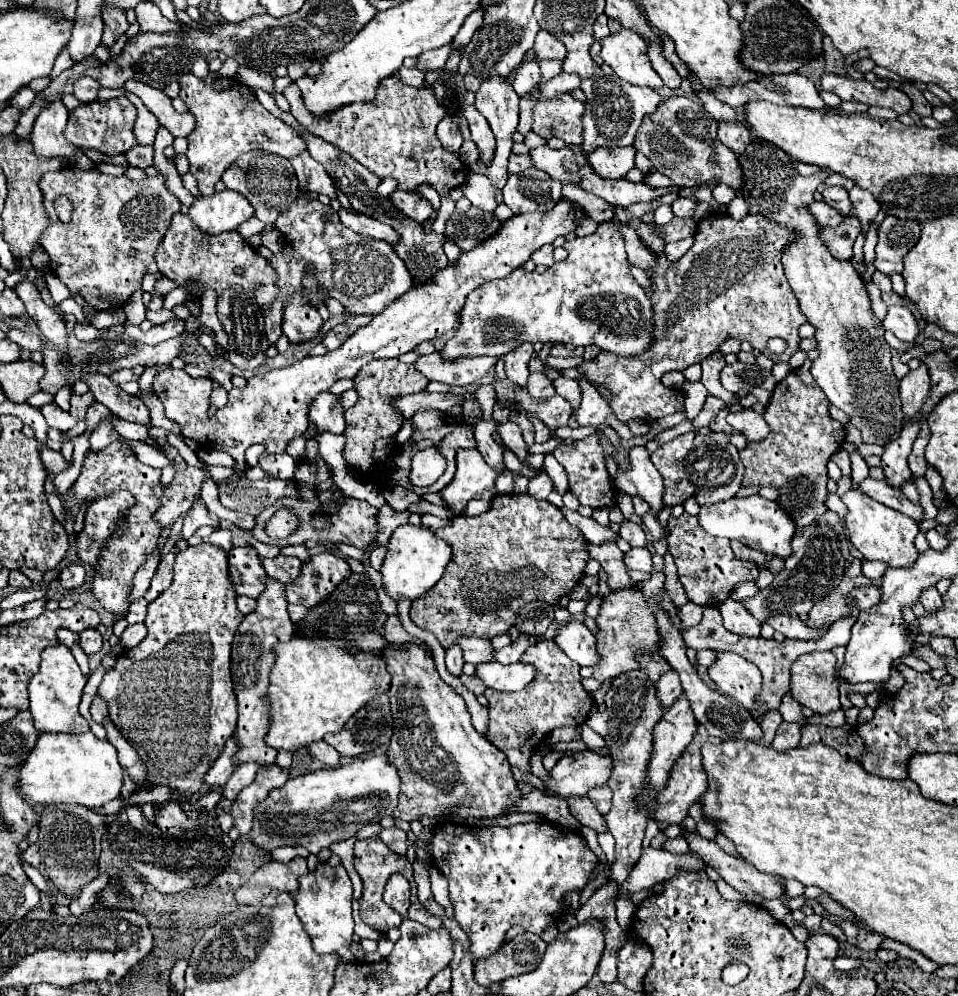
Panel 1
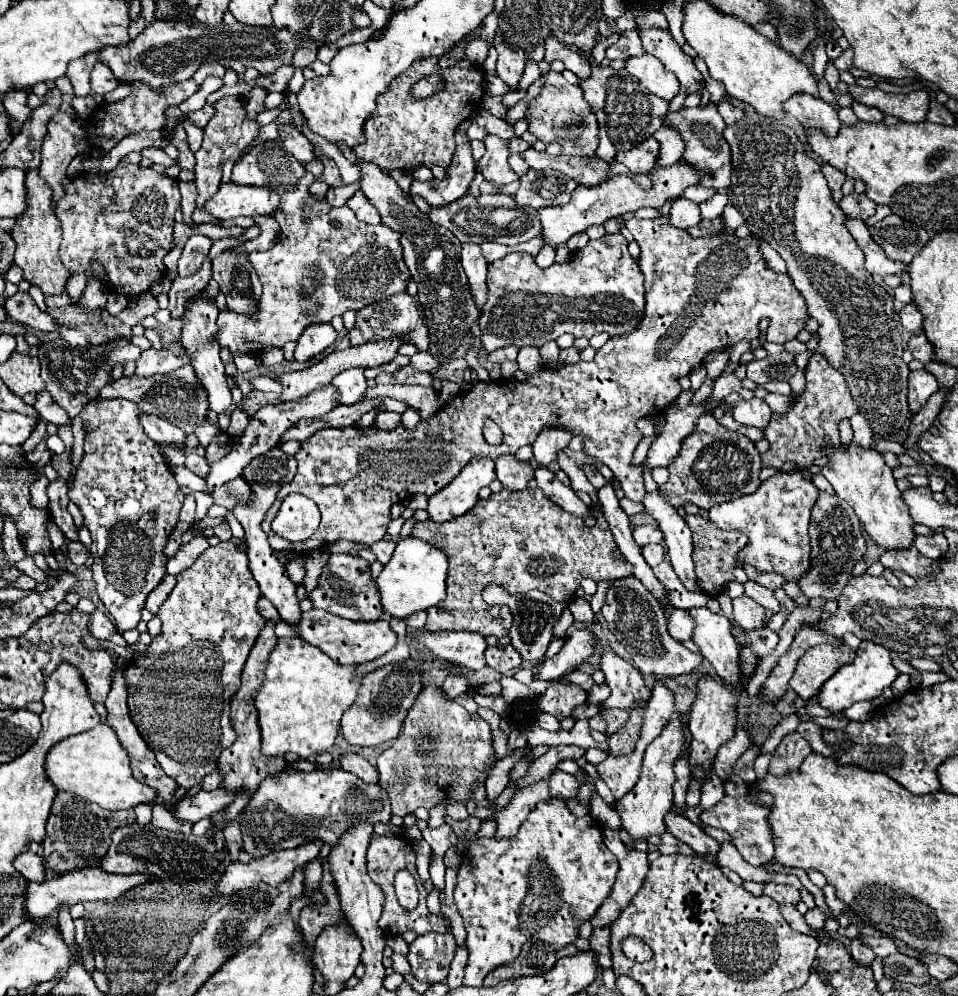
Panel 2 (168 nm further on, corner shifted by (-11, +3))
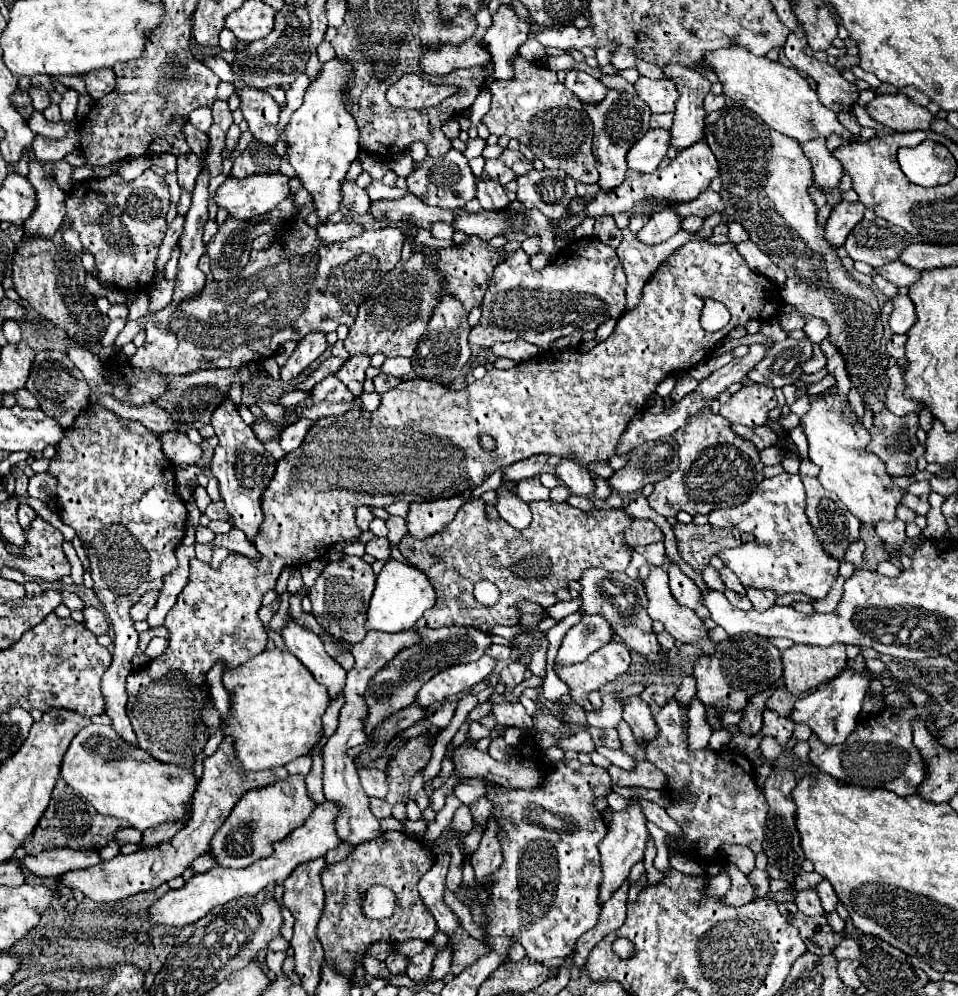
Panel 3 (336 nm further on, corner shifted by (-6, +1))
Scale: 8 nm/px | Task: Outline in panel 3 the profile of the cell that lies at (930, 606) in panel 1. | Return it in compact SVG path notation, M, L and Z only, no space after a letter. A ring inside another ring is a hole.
M882 520L882 522L876 524L876 534L886 544L904 544L908 540L904 528L906 528L906 524L900 522L900 520L894 520L894 522L884 522Z

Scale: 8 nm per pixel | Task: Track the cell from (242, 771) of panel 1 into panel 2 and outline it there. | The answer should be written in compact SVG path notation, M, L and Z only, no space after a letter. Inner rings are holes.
M217 788L211 792L199 790L191 798L183 798L175 808L175 820L179 824L195 824L203 818L211 818L213 812L223 810L229 804L229 794Z

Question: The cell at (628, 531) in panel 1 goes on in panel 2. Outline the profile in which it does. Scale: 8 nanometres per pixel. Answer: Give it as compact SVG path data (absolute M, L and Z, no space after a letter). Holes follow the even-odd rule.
M647 524L647 526L635 526L633 528L633 538L639 546L645 544L655 544L655 542L663 542L663 534L659 530L657 524Z

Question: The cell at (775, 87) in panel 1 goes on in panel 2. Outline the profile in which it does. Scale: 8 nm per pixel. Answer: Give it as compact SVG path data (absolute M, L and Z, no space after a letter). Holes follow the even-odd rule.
M799 94L789 98L787 112L799 120L803 130L819 128L825 136L837 136L841 124L837 118L837 110L831 108L827 102L819 102L821 98L809 98L807 94Z

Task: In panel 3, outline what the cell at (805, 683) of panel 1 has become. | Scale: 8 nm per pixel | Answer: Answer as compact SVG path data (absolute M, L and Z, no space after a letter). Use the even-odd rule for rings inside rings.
M792 646L782 652L782 664L786 688L794 696L800 696L820 682L836 678L846 668L846 646Z

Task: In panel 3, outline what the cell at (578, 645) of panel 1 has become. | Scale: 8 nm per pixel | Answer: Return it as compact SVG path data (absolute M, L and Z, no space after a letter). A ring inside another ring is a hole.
M630 696L620 702L622 702L622 710L624 710L622 718L628 722L634 736L644 738L644 740L652 740L658 730L656 730L656 724L654 724L648 704L644 704L644 700L640 696Z

